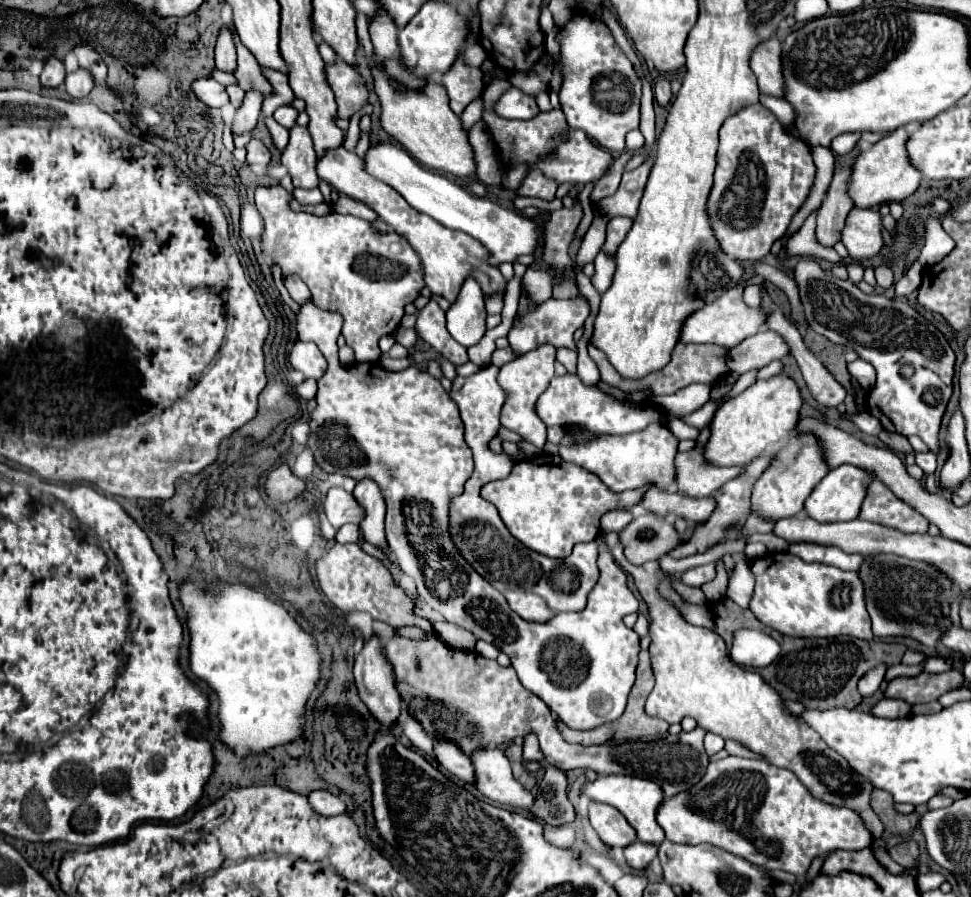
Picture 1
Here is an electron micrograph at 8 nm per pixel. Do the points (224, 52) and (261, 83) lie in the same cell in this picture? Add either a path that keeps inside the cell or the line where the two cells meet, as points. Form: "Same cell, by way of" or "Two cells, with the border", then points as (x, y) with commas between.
Two cells, with the border (225, 27), (228, 28), (232, 34), (234, 34), (234, 44), (238, 55), (238, 67), (234, 74)

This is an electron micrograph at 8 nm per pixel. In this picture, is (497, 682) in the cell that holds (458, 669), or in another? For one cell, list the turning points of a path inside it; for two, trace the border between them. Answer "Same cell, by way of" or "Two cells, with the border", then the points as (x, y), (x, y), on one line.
Same cell, by way of (495, 685)

